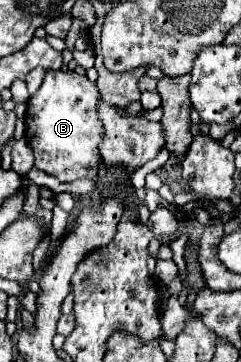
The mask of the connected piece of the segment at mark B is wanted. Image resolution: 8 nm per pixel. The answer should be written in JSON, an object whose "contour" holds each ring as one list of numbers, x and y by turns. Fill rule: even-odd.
{"contour":[[45,71,43,85,27,101,27,141,35,151,35,167,57,177,59,181,75,181,83,177,97,177,99,141,103,125,97,115,99,91,85,75,75,71]]}

